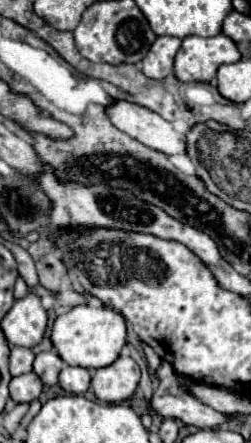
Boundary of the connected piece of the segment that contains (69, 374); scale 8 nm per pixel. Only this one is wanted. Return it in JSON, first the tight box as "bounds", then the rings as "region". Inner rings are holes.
{"bounds":[60,367,92,395],"region":[[[64,367],[60,371],[60,387],[66,393],[82,395],[82,393],[88,391],[90,381],[92,381],[90,369],[84,369],[84,367]]]}

